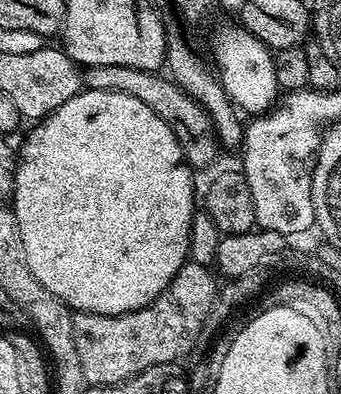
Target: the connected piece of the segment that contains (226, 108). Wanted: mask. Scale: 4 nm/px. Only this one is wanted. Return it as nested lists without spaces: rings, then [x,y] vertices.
[[[170,21],[164,26],[164,35],[167,37],[167,53],[165,55],[167,74],[179,88],[203,106],[209,115],[219,146],[237,150],[243,144],[245,128],[243,122],[240,123],[238,119],[239,112],[225,93],[219,78],[211,71],[210,67],[209,69],[206,67],[201,57],[192,51],[184,35],[183,29],[185,30],[185,28],[179,22],[176,23]]]

